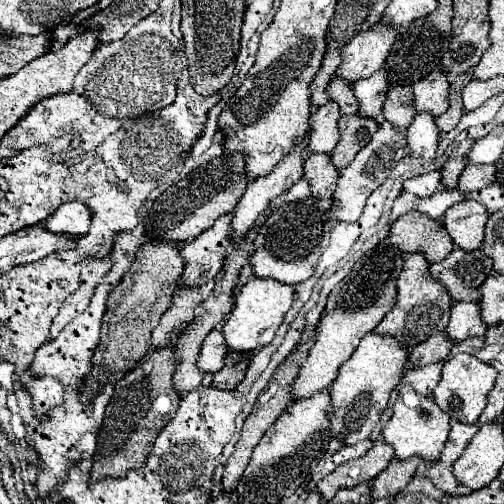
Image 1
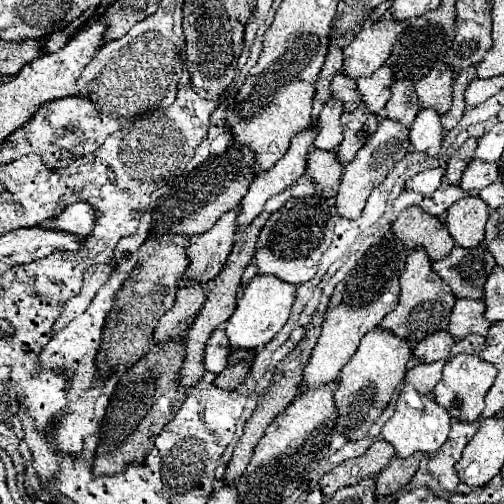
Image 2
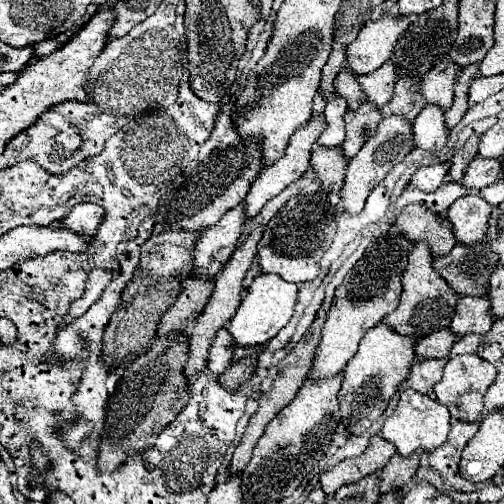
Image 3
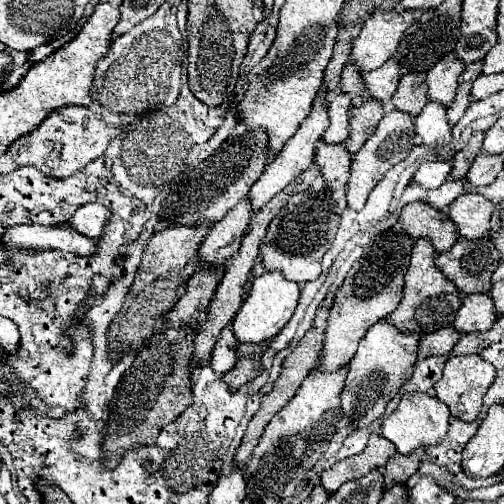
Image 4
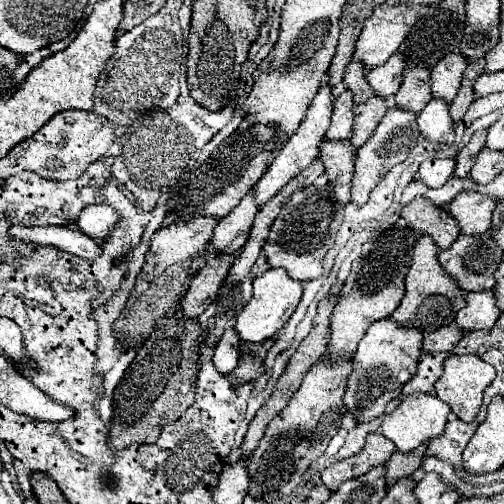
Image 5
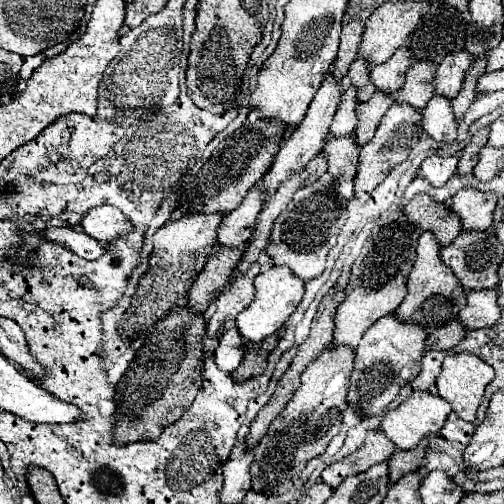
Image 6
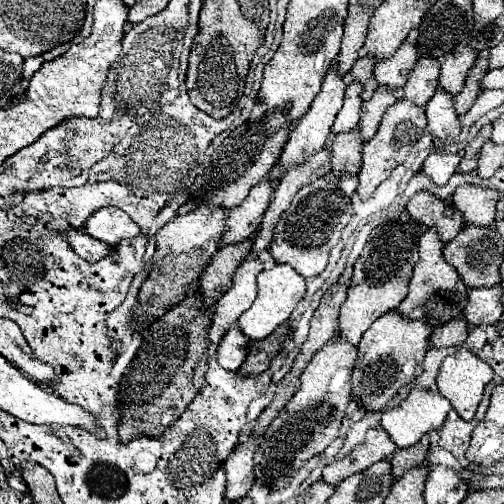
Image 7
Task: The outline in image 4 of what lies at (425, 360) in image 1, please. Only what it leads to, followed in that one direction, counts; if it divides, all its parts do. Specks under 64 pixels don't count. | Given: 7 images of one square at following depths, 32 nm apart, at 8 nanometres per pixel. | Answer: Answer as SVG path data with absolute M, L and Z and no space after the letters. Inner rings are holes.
M450 326L440 328L432 334L426 334L418 344L418 358L422 356L448 356L452 346L458 342L460 332L454 332Z

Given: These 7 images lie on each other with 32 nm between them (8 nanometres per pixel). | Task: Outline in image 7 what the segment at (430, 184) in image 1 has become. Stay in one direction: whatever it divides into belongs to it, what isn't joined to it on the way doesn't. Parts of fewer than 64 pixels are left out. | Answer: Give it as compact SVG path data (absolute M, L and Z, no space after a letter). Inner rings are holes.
M430 154L422 166L422 172L436 184L436 186L444 186L450 176L456 172L460 162L458 154Z

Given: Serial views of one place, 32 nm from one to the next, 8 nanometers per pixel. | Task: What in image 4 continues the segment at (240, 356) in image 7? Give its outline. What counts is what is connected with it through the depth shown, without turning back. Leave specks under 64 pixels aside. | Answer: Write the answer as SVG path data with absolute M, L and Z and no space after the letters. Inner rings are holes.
M228 326L220 332L214 348L212 348L212 356L210 356L210 366L214 368L216 374L224 374L228 372L234 362L236 362L236 338L232 334L232 330L228 330Z

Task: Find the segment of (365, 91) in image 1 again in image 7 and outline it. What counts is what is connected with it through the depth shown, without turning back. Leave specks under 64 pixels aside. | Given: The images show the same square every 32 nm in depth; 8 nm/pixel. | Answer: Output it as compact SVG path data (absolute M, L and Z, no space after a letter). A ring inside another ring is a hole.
M406 40L390 60L382 60L374 64L376 84L386 86L386 88L402 88L416 60L418 60L418 50L410 40Z

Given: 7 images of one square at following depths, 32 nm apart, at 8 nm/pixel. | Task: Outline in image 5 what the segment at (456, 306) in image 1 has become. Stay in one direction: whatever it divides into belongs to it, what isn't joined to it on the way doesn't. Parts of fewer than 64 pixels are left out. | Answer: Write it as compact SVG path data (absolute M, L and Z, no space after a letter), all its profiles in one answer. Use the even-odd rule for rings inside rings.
M492 290L488 292L470 292L466 294L466 306L458 310L456 326L464 332L472 330L490 330L498 320L500 310L496 308L496 300Z

